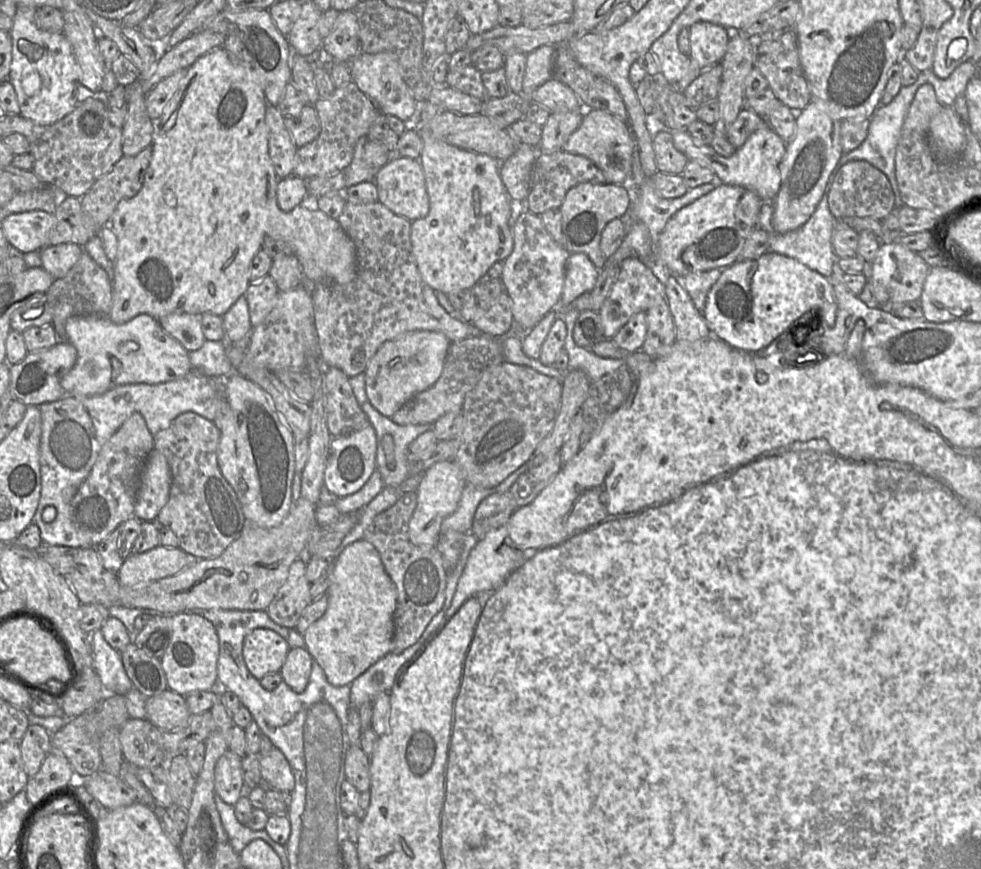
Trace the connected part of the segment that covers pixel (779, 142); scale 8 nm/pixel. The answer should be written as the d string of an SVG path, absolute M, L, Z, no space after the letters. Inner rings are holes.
M770 127L753 132L729 157L714 151L702 140L694 140L685 130L671 131L675 147L685 154L689 160L695 160L712 169L720 183L736 185L755 192L764 202L772 202L781 186L782 162L785 157L787 143Z

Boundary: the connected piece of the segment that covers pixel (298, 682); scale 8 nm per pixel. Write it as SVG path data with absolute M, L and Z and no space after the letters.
M290 648L279 673L282 682L295 692L302 692L308 683L314 660L305 648Z

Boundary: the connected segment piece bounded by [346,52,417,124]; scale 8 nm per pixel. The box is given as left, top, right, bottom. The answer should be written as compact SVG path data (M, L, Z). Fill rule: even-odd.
M361 52L346 63L349 63L352 82L370 98L379 112L395 116L407 124L417 108L417 102L400 74L396 55L391 52Z

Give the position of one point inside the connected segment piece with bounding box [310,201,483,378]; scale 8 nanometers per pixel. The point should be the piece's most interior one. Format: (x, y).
(388, 297)

